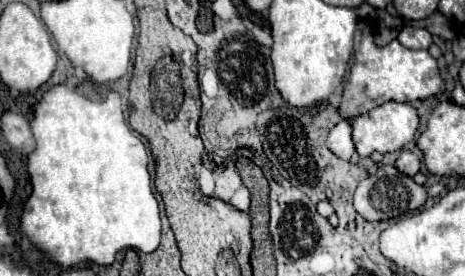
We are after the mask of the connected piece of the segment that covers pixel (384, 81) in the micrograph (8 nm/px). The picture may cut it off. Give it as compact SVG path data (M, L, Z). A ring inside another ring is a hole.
M361 19L357 23L353 53L355 53L355 61L353 61L349 77L345 81L341 105L337 109L341 117L355 119L385 101L403 101L405 103L405 101L415 101L415 99L427 99L427 97L435 95L443 83L437 61L429 55L429 51L407 49L397 39L393 39L391 43L387 43L383 47L377 45L375 27L367 19Z

